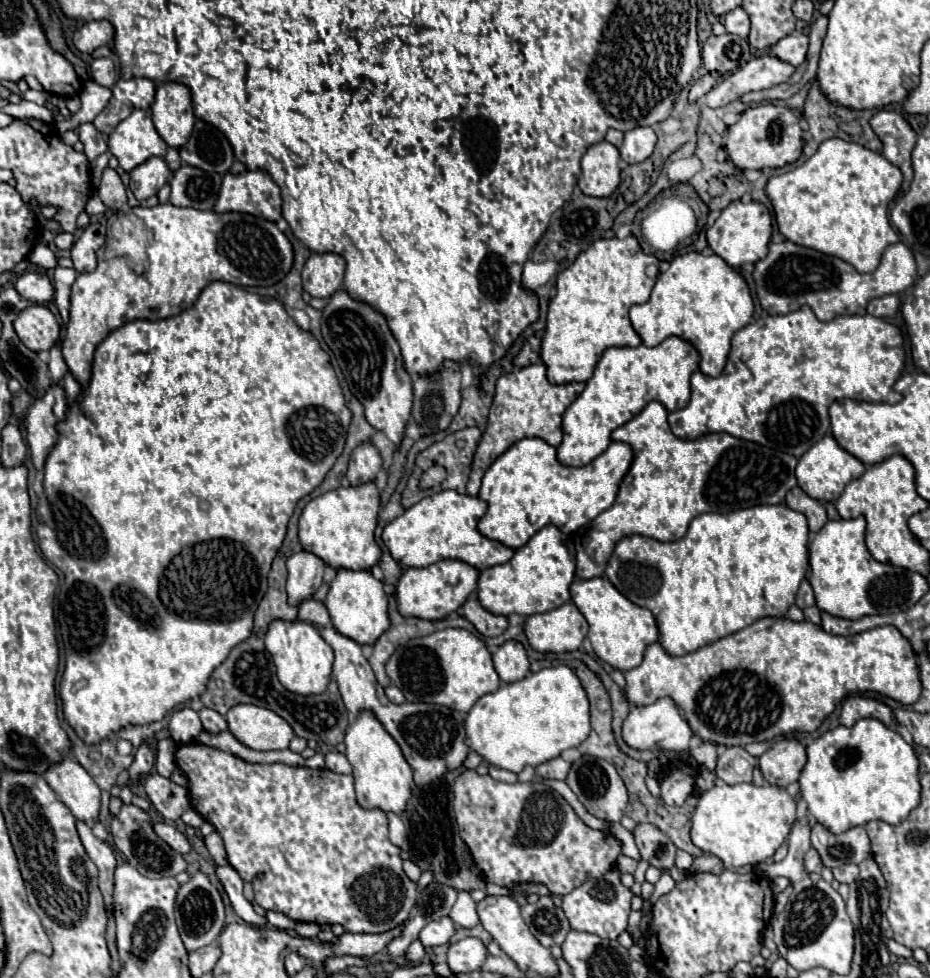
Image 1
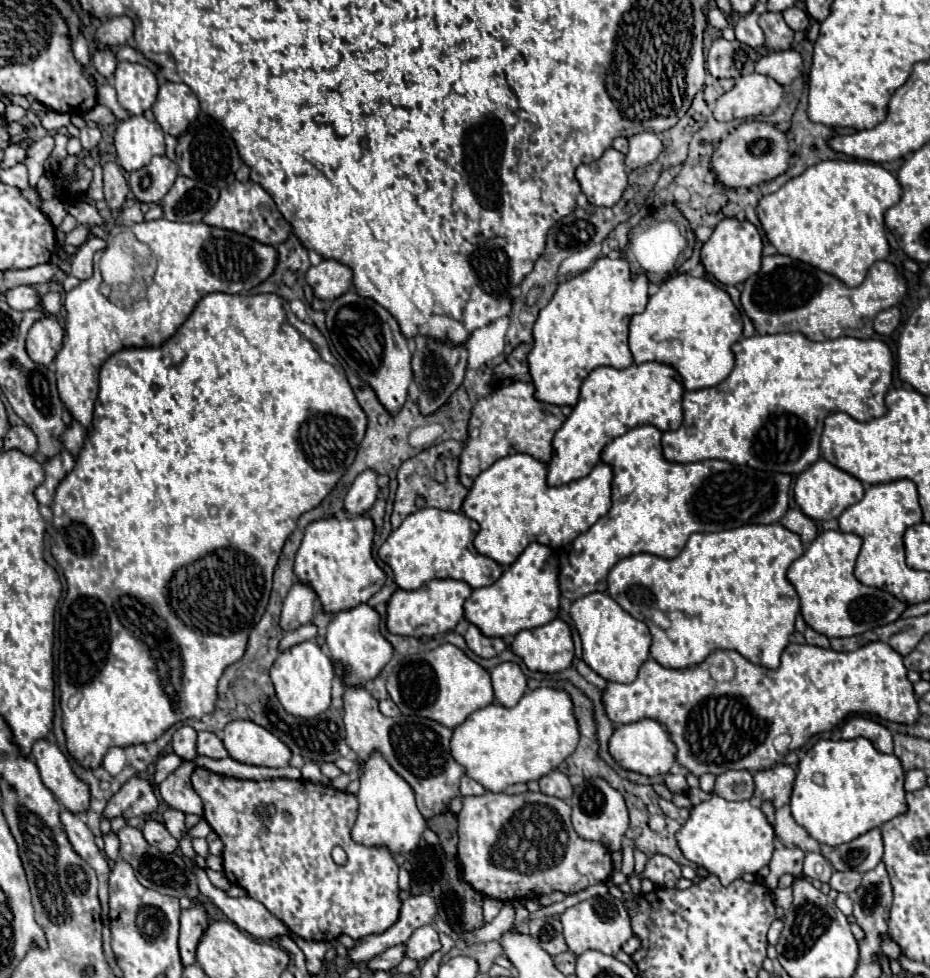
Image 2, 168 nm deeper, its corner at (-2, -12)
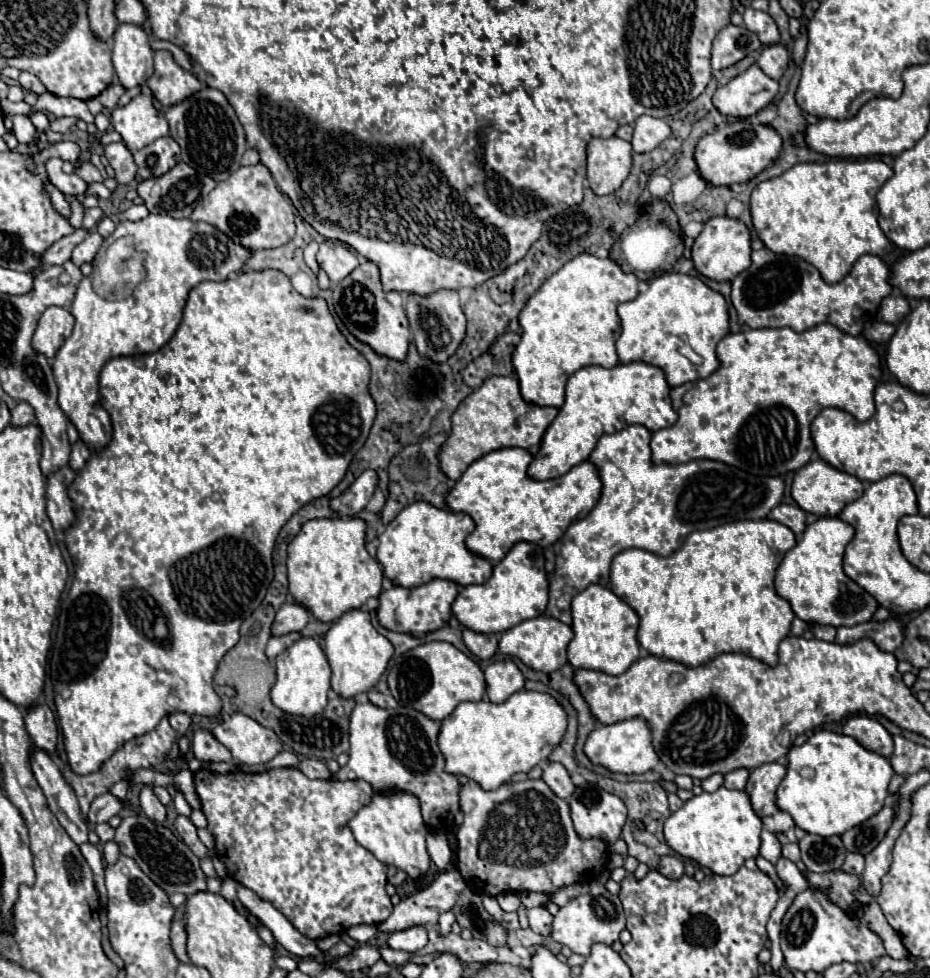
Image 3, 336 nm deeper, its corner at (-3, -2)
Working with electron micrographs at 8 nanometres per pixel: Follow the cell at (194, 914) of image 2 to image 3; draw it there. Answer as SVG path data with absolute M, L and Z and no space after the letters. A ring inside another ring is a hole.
M174 920L172 922L172 946L174 946L174 952L178 956L180 962L190 962L188 958L188 952L186 952L186 924L184 920Z

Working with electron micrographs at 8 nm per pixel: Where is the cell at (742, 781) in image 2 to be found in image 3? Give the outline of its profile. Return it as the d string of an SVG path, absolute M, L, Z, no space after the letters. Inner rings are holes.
M738 768L738 770L732 770L724 776L724 786L730 790L744 790L748 778L750 778L750 770Z

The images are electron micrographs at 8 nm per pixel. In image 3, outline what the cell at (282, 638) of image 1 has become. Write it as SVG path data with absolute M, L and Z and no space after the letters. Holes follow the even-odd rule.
M302 636L276 658L276 684L272 686L272 702L288 714L314 716L326 708L330 690L330 666L326 654L314 638Z

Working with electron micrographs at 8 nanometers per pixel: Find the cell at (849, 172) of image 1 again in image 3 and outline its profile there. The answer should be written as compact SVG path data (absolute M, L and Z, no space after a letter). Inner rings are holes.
M836 158L828 162L802 162L792 166L788 172L760 182L750 200L752 210L752 222L754 228L764 242L764 246L776 254L790 254L800 256L806 262L814 264L822 278L830 284L840 282L850 274L850 266L864 256L886 256L890 250L890 240L884 236L882 228L878 226L878 204L876 194L882 188L882 184L894 174L894 170L884 164L882 160L870 160L870 158Z

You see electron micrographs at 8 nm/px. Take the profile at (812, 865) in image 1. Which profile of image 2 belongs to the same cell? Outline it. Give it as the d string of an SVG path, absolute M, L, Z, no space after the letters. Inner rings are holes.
M807 852L805 862L803 862L803 874L809 880L829 882L829 878L833 874L833 866L827 862L827 858L821 852Z

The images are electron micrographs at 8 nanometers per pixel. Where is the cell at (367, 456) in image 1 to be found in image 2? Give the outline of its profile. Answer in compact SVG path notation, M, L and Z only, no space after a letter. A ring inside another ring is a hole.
M373 470L361 472L345 494L345 512L351 516L365 514L375 504L377 492L377 474Z

